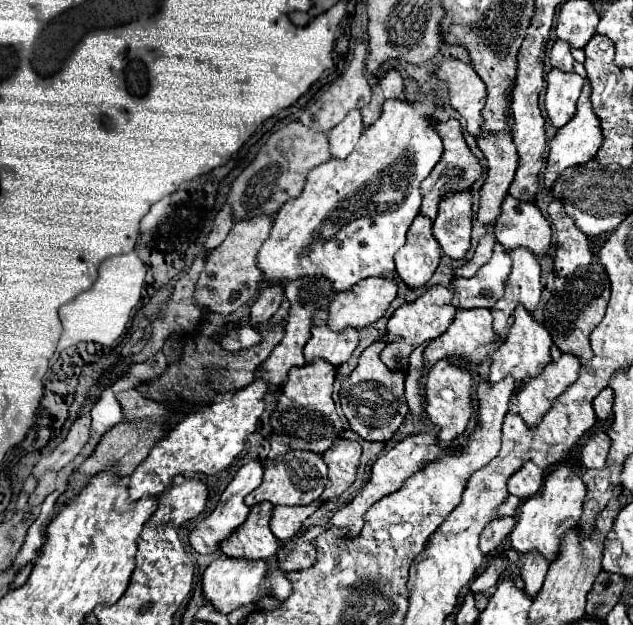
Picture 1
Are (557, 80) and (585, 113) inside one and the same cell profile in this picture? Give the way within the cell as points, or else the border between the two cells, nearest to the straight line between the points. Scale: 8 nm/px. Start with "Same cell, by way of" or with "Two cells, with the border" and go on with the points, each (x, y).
Two cells, with the border (559, 129), (568, 124), (576, 115), (577, 101), (583, 88), (581, 76), (574, 71)

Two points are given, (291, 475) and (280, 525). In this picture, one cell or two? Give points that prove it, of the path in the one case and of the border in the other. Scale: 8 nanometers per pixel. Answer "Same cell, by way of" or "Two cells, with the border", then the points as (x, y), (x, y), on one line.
Two cells, with the border (273, 507), (276, 507), (277, 505), (305, 506), (306, 504), (311, 504), (314, 500), (317, 500), (321, 496)

